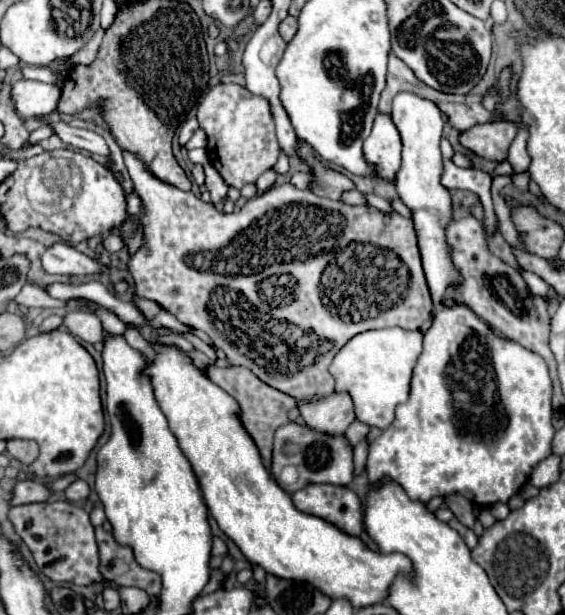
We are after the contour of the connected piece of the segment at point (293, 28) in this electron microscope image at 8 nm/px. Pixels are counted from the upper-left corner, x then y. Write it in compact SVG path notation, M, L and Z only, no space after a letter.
M287 16L287 18L281 22L281 26L279 26L279 34L283 36L285 42L291 42L293 36L295 36L295 32L297 32L297 18Z

